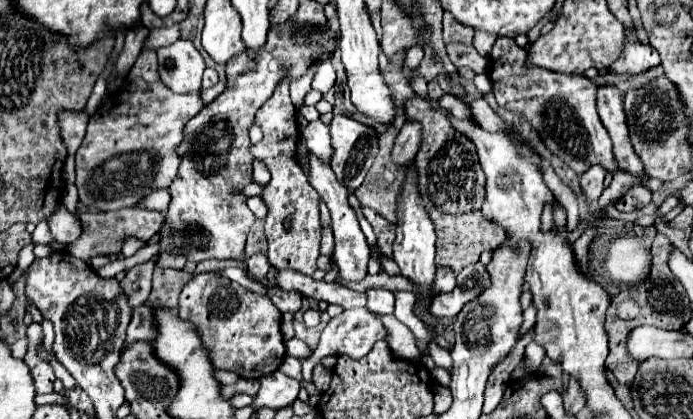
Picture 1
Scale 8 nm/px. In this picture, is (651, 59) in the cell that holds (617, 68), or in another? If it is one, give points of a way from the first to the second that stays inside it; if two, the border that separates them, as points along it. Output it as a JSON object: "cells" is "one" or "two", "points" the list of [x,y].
{"cells":"one","points":[[634,66]]}

